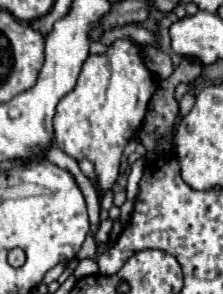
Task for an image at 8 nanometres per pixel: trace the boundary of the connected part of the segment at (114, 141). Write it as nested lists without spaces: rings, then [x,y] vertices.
[[[119,38],[107,48],[107,52],[91,54],[85,60],[77,86],[59,102],[53,120],[55,142],[71,158],[87,158],[95,164],[101,196],[113,188],[119,176],[123,148],[141,126],[155,90],[157,80],[143,62],[141,46],[129,38]]]

